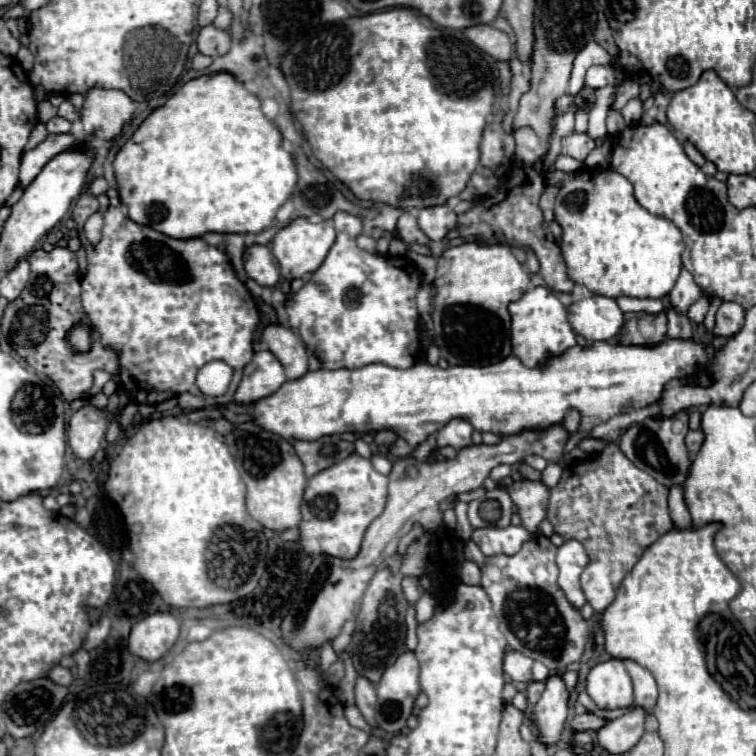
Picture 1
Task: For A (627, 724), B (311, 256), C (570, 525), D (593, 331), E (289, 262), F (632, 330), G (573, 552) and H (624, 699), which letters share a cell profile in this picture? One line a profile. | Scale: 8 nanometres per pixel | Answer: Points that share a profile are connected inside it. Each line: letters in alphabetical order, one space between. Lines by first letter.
A
B E
C
D
F
G
H

